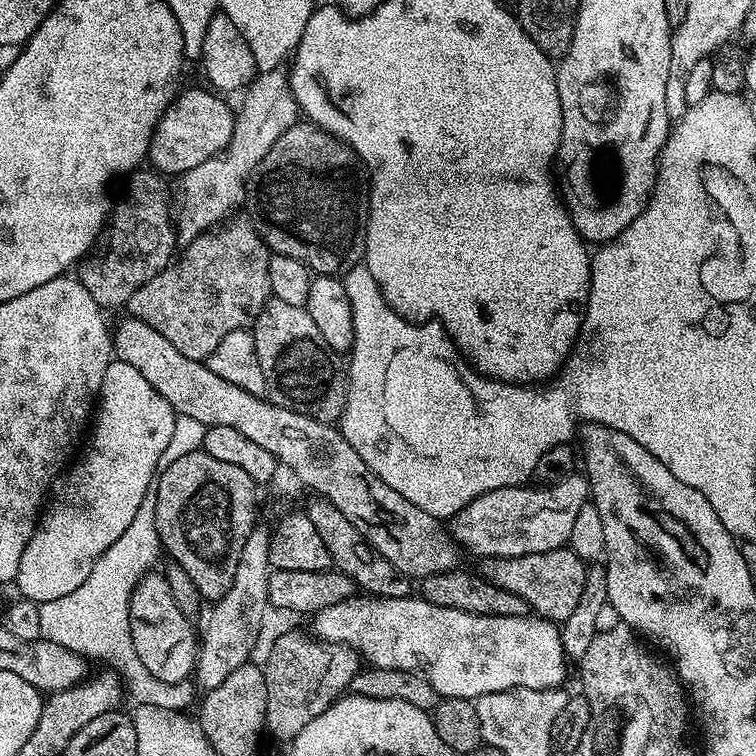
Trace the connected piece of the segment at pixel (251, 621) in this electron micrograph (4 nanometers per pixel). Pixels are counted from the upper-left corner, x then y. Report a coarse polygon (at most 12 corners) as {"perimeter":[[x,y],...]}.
{"perimeter":[[252,528],[211,607],[194,671],[217,689],[250,659],[269,605],[269,538]]}

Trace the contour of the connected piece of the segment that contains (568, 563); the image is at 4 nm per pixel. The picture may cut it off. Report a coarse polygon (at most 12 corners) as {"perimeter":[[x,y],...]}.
{"perimeter":[[568,546],[487,556],[477,575],[563,623],[587,563]]}

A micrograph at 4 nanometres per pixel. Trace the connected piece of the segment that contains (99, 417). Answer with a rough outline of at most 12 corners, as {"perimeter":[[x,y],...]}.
{"perimeter":[[106,370],[88,453],[47,505],[14,587],[74,594],[134,522],[176,417]]}

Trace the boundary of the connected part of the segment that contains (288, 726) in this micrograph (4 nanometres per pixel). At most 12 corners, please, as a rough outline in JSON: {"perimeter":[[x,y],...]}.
{"perimeter":[[282,633],[262,661],[267,735],[291,742],[362,670],[353,648]]}

